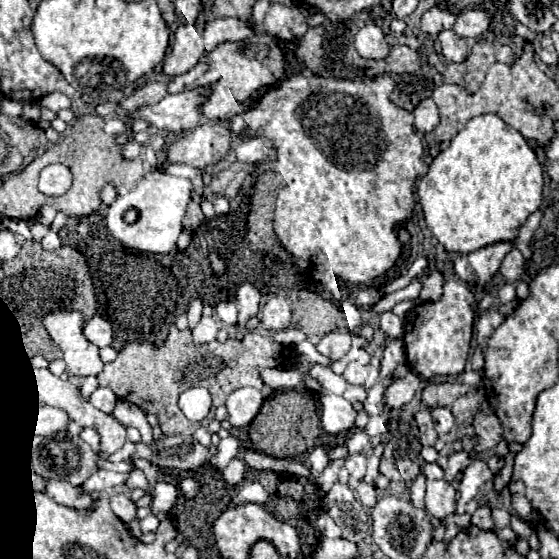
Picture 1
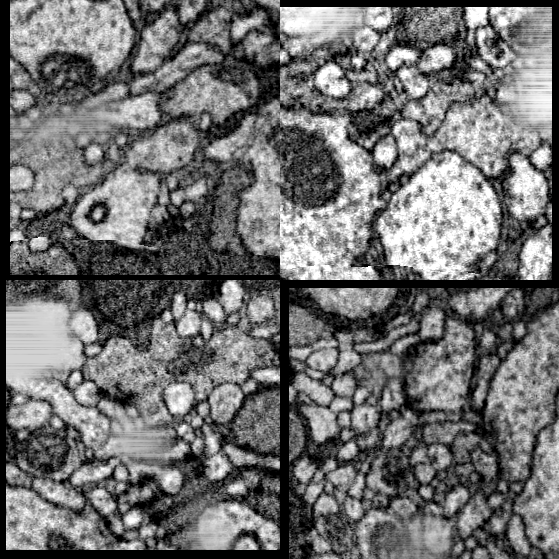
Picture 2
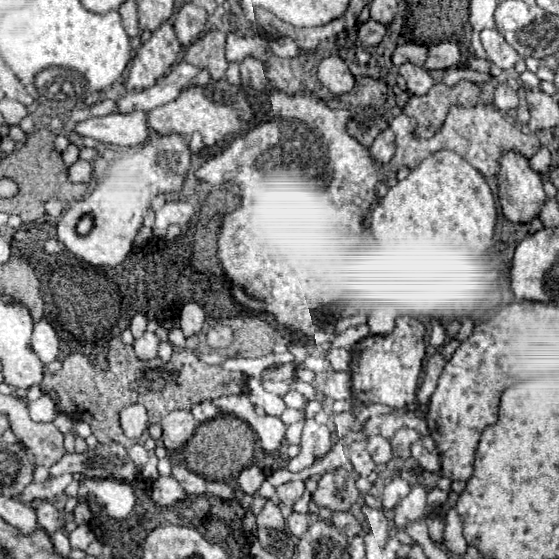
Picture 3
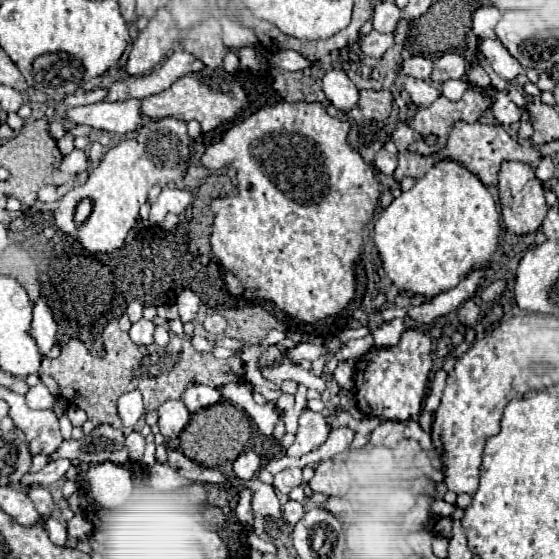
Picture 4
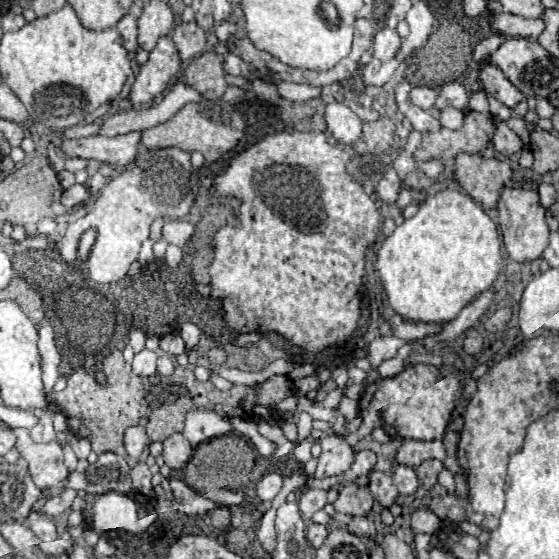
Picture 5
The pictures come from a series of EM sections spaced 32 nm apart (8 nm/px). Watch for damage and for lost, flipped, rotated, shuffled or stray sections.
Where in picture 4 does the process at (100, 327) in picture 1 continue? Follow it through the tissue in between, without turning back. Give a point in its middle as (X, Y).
(43, 326)

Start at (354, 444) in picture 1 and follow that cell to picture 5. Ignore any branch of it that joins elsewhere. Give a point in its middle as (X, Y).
(337, 456)

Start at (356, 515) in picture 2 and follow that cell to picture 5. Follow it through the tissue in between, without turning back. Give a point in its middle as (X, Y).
(317, 534)

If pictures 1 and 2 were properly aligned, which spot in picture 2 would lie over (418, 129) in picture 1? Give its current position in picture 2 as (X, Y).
(378, 166)

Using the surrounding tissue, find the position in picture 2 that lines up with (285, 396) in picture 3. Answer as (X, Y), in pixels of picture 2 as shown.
(333, 382)

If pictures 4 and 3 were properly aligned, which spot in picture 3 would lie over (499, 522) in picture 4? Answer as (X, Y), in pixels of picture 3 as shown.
(496, 509)

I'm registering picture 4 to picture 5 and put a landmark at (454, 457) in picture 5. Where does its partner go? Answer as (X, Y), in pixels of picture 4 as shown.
(430, 436)

